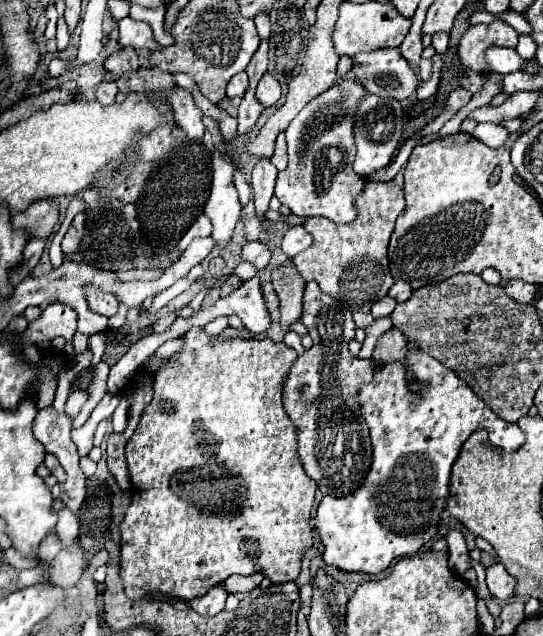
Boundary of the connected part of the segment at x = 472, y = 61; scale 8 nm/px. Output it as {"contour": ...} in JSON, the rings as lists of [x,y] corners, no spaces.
{"contour":[[[496,19],[490,25],[472,25],[458,45],[458,57],[464,67],[476,73],[488,73],[486,49],[496,47],[516,47],[518,33],[508,23]]]}

